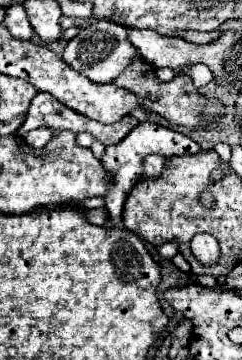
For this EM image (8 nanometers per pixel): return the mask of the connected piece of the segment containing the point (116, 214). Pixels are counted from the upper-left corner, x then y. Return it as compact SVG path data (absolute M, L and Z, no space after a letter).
M141 122L137 128L133 128L133 132L129 132L129 136L125 140L121 140L121 144L107 146L99 160L101 160L103 168L113 176L113 188L103 196L105 198L105 210L109 216L109 224L117 226L121 222L125 196L137 184L137 180L143 176L141 160L145 158L145 154L161 154L161 156L169 158L169 156L179 156L179 154L197 154L199 150L201 150L199 144L193 142L191 138L187 138L179 132L167 130L159 124L151 124L151 122Z

